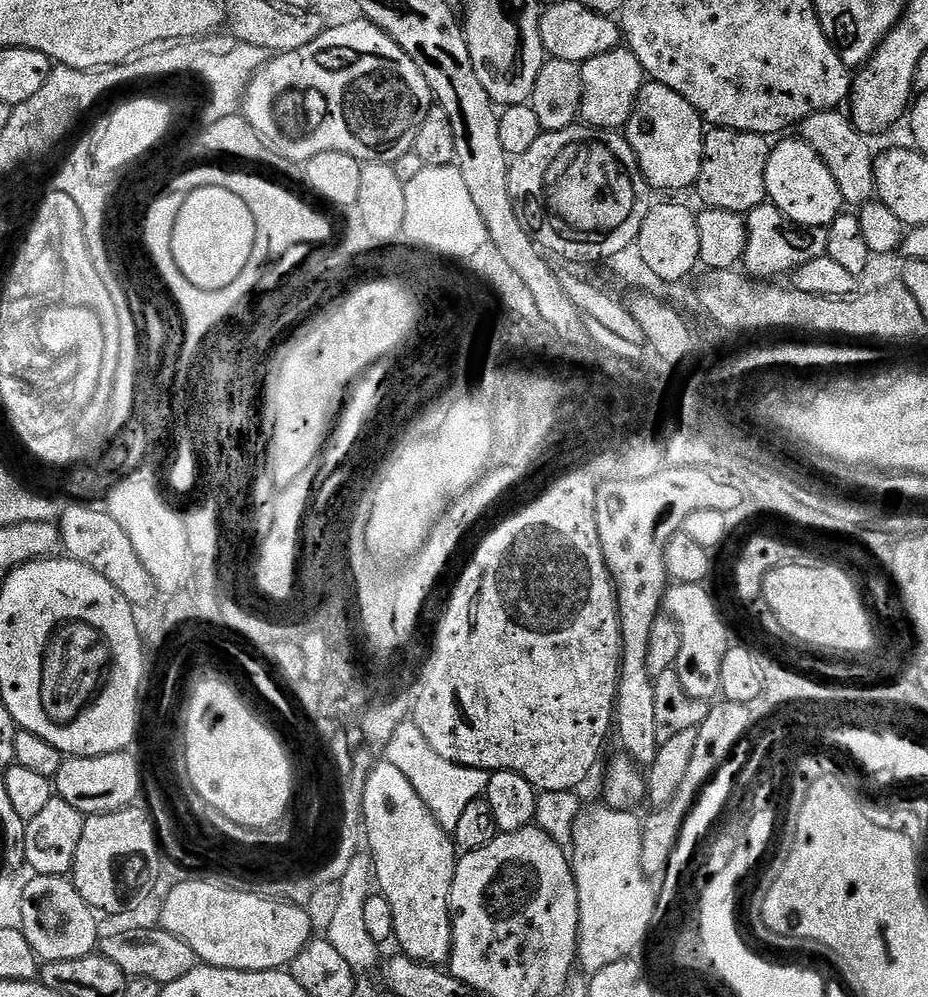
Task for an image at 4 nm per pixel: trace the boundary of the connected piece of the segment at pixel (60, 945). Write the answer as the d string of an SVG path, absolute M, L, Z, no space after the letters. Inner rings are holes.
M33 875L22 896L18 924L37 957L44 962L66 962L93 955L100 940L97 913L85 902L82 894L78 894L68 876Z

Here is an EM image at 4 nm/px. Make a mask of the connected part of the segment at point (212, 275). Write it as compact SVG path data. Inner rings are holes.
M199 188L197 192L187 193L185 205L179 211L172 252L178 270L182 270L198 290L213 292L230 286L230 282L246 270L255 241L254 214L250 214L250 206L246 206L238 194L221 188Z

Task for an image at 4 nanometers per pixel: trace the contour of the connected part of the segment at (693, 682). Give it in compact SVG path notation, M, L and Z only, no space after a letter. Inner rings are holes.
M673 583L664 596L663 611L676 621L681 635L682 650L678 650L675 669L686 694L690 694L690 698L712 702L720 696L722 661L726 658L730 641L728 628L720 621L716 604L706 588L703 583Z

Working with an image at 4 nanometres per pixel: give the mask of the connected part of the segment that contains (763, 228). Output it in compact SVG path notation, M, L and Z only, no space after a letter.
M770 202L760 204L753 212L747 213L746 219L748 241L742 264L747 275L761 282L775 281L775 276L784 276L787 272L788 275L795 274L799 268L806 266L806 262L814 262L814 258L827 253L827 228L804 228L786 218L786 214L782 214L782 210L778 210Z

